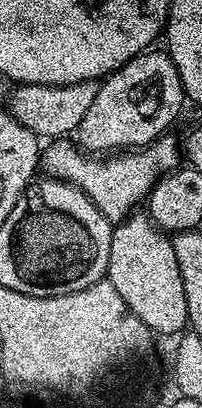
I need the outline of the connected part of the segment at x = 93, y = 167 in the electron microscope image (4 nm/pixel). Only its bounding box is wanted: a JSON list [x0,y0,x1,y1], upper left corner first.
[43,134,183,222]

